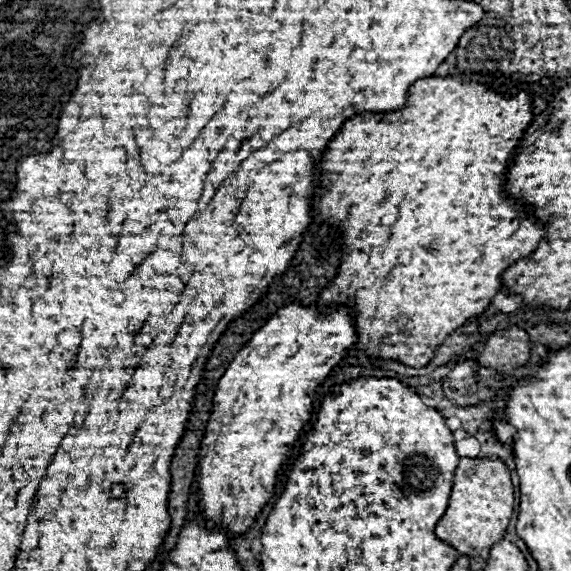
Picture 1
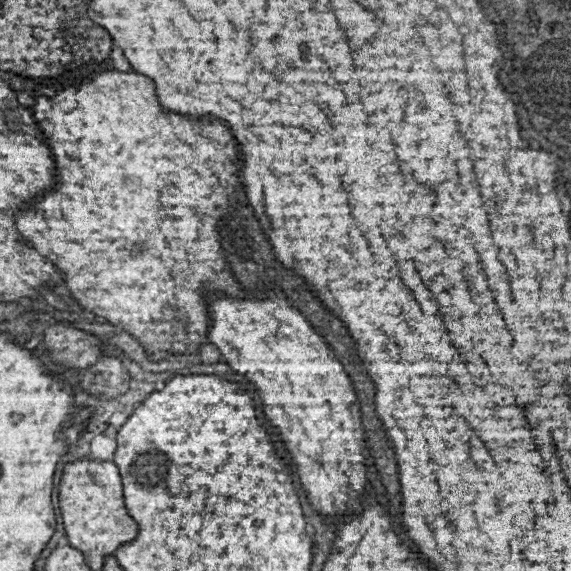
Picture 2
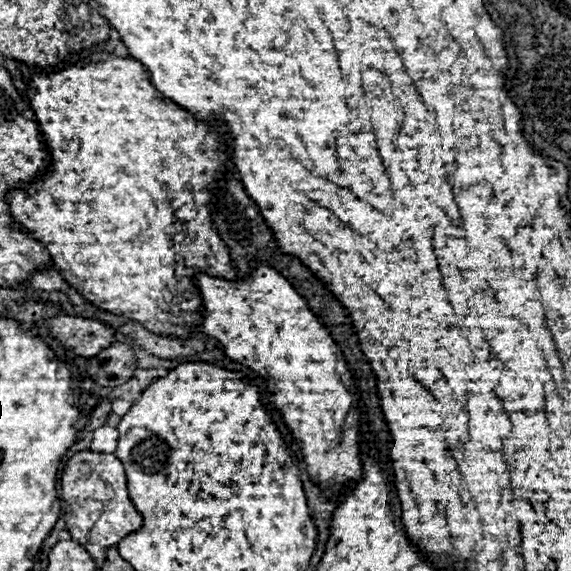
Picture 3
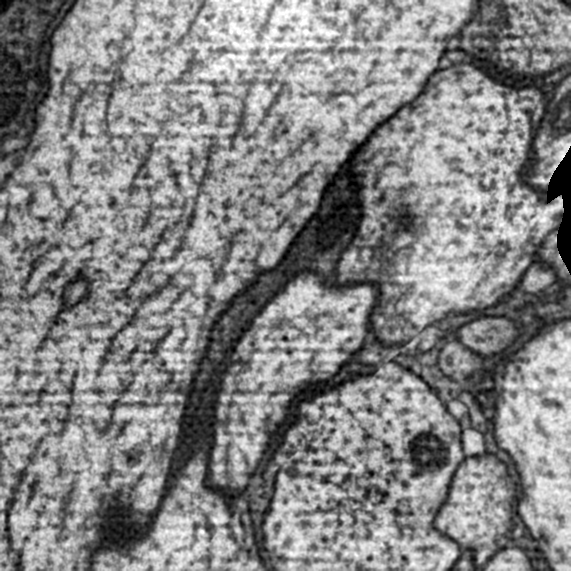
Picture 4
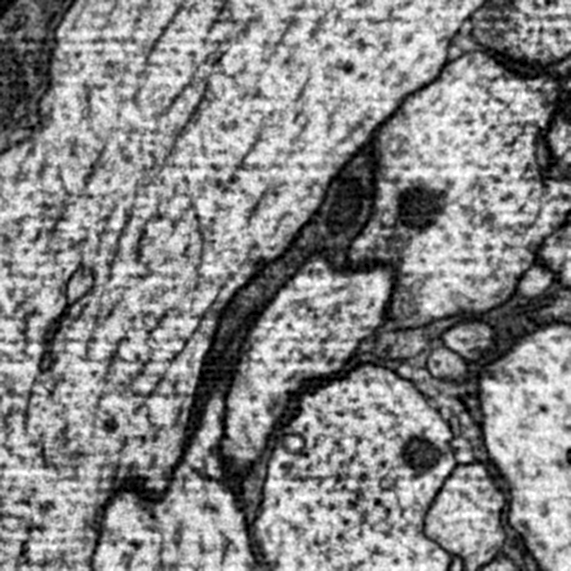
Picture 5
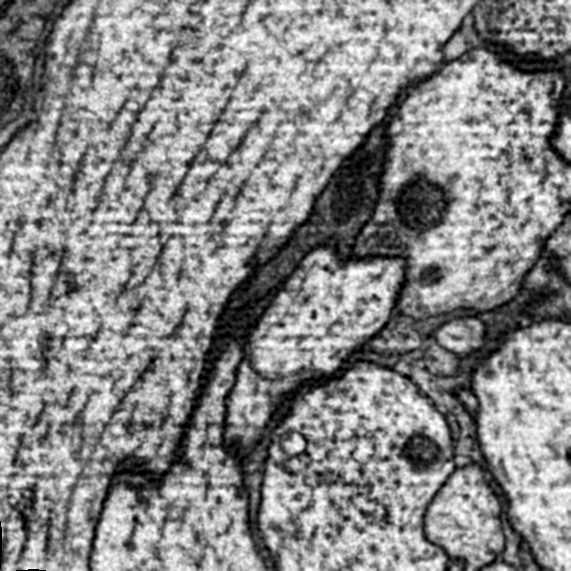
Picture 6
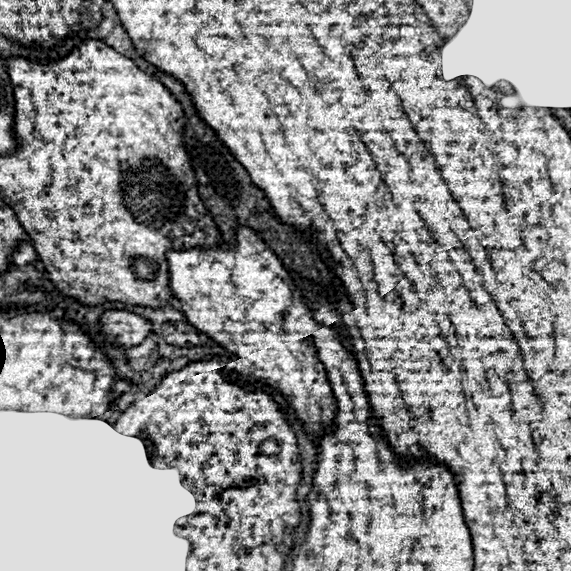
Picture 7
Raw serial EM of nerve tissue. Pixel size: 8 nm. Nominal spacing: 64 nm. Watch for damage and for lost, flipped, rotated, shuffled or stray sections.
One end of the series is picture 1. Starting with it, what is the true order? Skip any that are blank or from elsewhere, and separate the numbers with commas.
1, 2, 3, 4, 5, 6, 7

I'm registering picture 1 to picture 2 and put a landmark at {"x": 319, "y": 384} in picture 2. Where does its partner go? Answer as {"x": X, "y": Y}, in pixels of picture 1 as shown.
{"x": 251, "y": 384}

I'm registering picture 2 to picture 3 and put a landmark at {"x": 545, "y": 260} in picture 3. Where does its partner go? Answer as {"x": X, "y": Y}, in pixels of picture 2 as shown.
{"x": 546, "y": 251}

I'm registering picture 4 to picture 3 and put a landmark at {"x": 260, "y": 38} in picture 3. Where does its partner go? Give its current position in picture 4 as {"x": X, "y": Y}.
{"x": 303, "y": 54}

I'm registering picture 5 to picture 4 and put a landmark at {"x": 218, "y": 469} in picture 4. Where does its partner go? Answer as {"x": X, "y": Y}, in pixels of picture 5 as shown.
{"x": 226, "y": 462}

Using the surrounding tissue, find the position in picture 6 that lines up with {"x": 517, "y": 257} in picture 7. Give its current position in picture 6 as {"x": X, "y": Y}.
{"x": 45, "y": 254}

